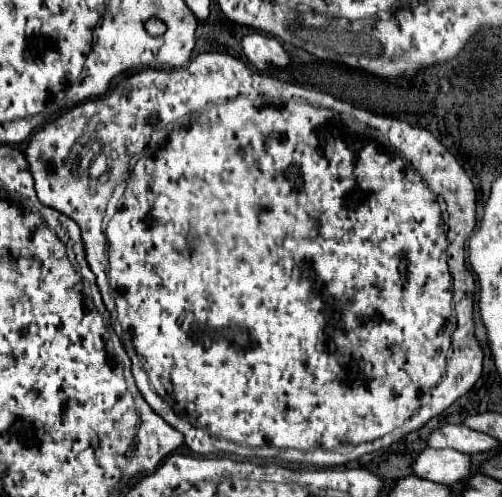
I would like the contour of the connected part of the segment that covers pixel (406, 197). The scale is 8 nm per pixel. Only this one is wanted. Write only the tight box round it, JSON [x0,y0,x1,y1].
[26,51,484,467]

